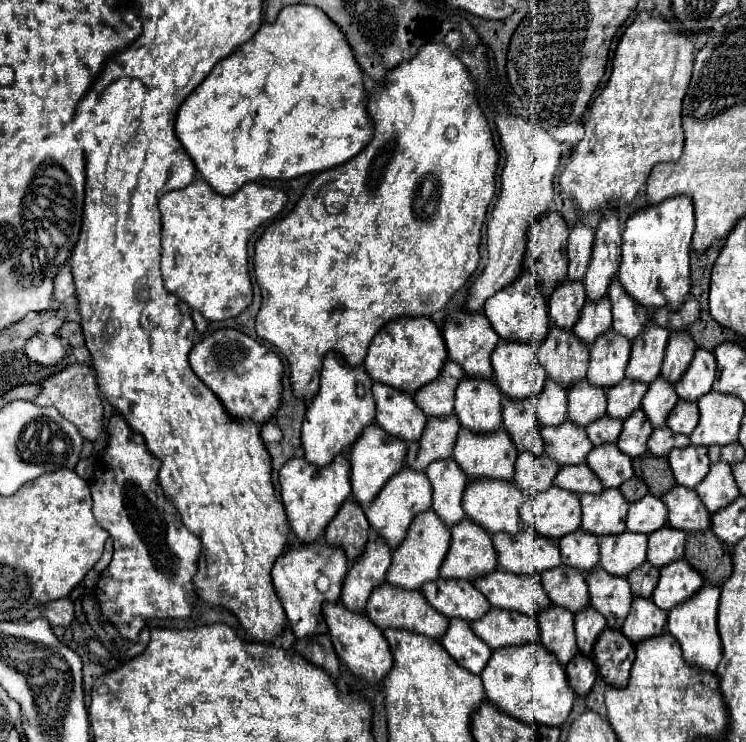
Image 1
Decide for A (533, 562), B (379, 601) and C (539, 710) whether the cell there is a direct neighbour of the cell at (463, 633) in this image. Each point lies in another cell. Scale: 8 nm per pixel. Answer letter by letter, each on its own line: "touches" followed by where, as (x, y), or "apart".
A: apart
B: touches (446, 630)
C: touches (487, 663)

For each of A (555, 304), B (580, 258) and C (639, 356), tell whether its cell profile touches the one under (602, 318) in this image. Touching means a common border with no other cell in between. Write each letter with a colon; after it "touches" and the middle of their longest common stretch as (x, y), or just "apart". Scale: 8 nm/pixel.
A: touches (579, 315)
B: apart
C: apart

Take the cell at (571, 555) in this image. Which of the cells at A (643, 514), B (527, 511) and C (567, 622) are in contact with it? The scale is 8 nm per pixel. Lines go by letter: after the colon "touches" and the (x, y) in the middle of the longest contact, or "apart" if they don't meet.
A: apart
B: touches (568, 533)
C: apart

